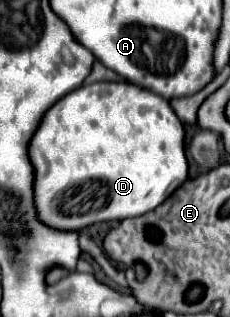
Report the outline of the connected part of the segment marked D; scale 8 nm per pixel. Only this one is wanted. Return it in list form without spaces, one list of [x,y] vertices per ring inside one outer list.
[[[95,82],[65,94],[43,114],[37,132],[29,140],[29,158],[35,174],[33,202],[37,202],[41,222],[55,230],[83,230],[95,222],[125,220],[153,210],[187,178],[189,164],[183,138],[183,124],[169,102],[137,84]]]

